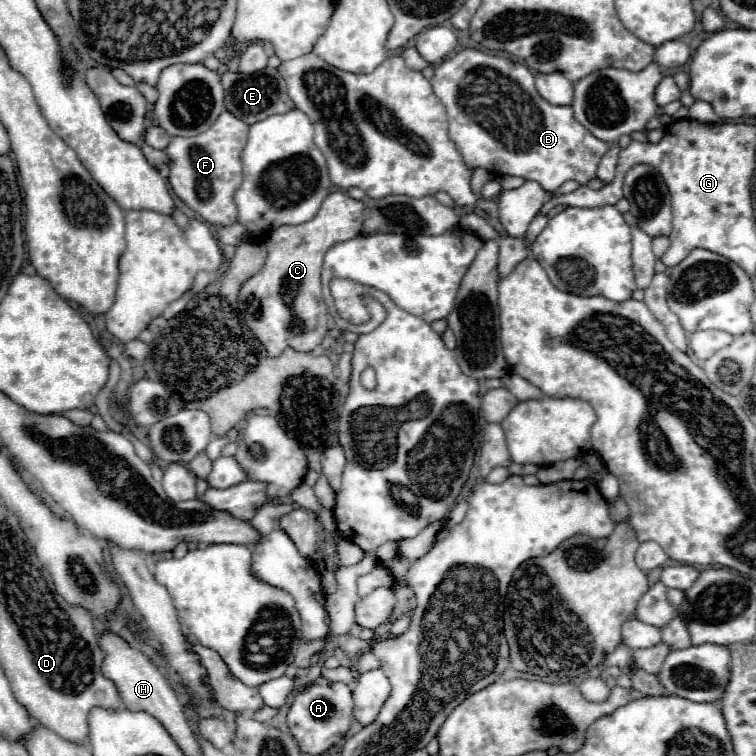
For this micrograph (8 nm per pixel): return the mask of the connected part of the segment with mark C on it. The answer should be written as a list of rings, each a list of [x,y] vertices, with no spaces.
[[[335,191],[323,203],[319,213],[301,225],[283,225],[269,233],[269,255],[259,273],[247,279],[239,291],[239,311],[247,327],[265,345],[271,357],[283,353],[289,345],[295,351],[313,351],[327,333],[327,305],[321,295],[321,265],[325,251],[361,233],[363,201]]]

